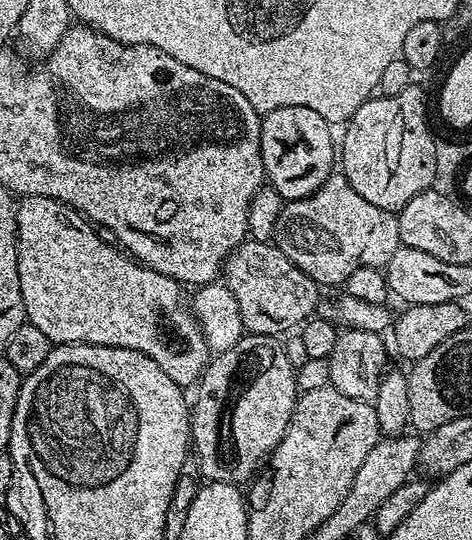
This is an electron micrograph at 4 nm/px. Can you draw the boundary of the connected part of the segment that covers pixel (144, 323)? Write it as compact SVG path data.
M26 196L17 203L18 282L27 323L38 326L56 346L97 344L138 350L146 358L154 358L174 383L195 385L208 366L210 349L186 299L185 289L174 278L158 274L158 270L132 259L115 243L107 244L99 234L79 212L54 198Z

